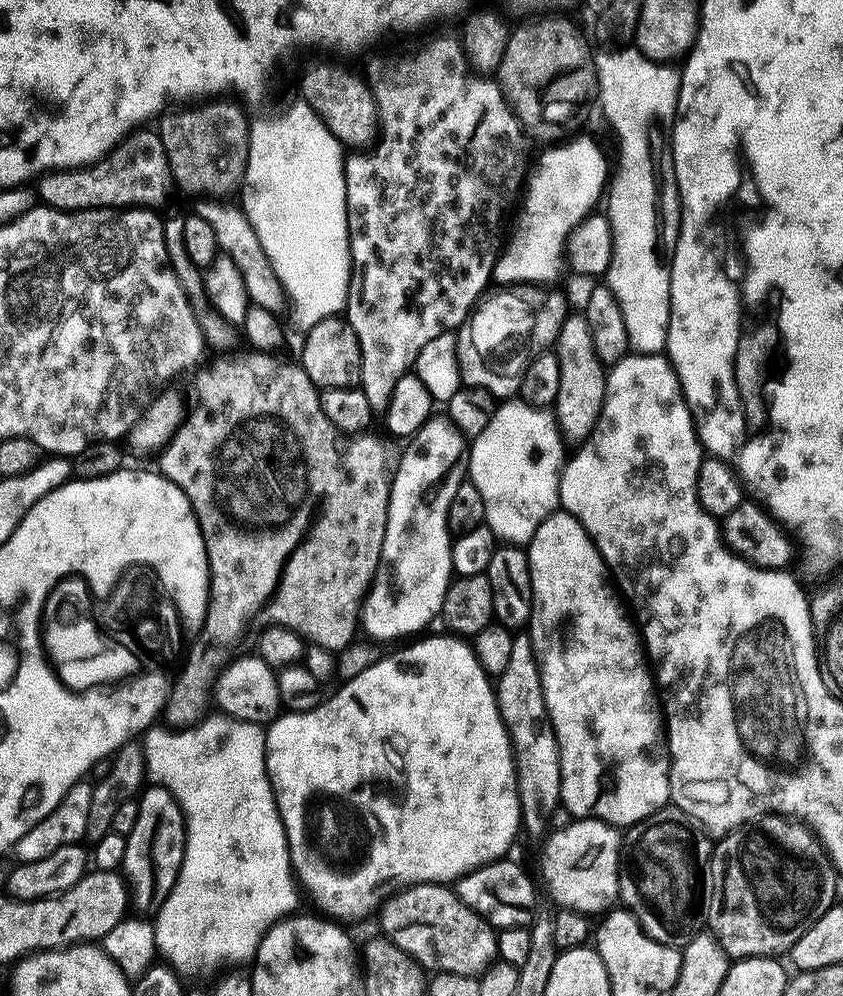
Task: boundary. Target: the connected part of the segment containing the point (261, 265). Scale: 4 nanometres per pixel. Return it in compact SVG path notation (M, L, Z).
M216 198L201 199L195 205L195 215L204 212L204 216L208 216L205 222L210 225L210 230L214 232L216 247L223 255L230 257L238 266L248 291L249 301L258 307L269 308L271 310L278 309L279 304L282 304L280 297L282 289L276 283L276 275L272 272L270 262L266 258L266 250L262 250L262 242L258 242L258 234L254 234L254 230L250 226L248 216L244 212L243 207L236 205L235 208L232 204L220 203L224 202Z

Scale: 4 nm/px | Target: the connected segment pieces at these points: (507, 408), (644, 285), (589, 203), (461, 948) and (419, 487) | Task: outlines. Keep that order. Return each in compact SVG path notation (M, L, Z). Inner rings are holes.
M519 398L501 403L500 409L489 415L488 425L471 441L466 456L470 482L482 494L484 524L497 541L517 546L527 545L542 522L557 511L560 503L560 470L566 460L565 441L560 435L556 417L543 408L532 408Z
M628 46L621 52L599 52L594 56L596 65L596 87L600 104L604 107L604 116L608 119L610 127L616 131L616 136L620 139L620 166L610 182L610 189L606 194L606 204L608 209L606 215L612 227L612 257L610 266L606 273L606 286L618 298L618 306L622 310L622 319L626 322L626 334L628 335L628 346L636 354L660 354L665 351L668 343L668 319L670 318L670 250L676 247L676 236L680 232L680 192L676 188L676 176L672 173L672 161L670 159L670 144L666 139L665 129L671 125L676 118L676 107L678 106L678 94L680 93L680 72L672 69L668 62L657 62L649 60L647 56L637 52L635 47Z
M576 136L573 140L568 140L565 144L553 143L551 146L553 148L548 148L540 156L540 161L535 164L534 167L527 173L526 176L526 187L523 189L522 197L524 196L524 201L520 204L520 213L516 216L516 225L512 228L512 237L507 237L506 243L503 245L502 251L497 255L496 264L492 267L492 280L495 283L500 283L500 286L512 286L508 284L552 284L560 275L563 274L564 268L566 272L566 249L568 247L568 241L575 231L576 227L582 223L583 220L587 219L588 216L593 215L596 203L601 203L602 197L606 192L606 185L610 180L610 168L608 172L608 160L604 157L604 152L600 149L600 144L592 136Z
M443 883L413 884L401 887L387 897L378 908L380 928L383 935L411 959L429 973L449 972L450 974L466 974L479 977L484 969L497 959L496 937L491 924L476 912L470 911L455 893Z
M430 418L423 424L415 436L407 441L408 449L404 452L404 457L400 460L400 465L395 465L394 475L392 476L392 489L388 495L388 521L386 522L386 534L382 542L382 554L380 555L380 564L376 567L376 576L372 580L372 586L368 590L367 596L364 597L364 602L360 606L360 618L358 621L359 627L372 640L396 640L399 636L412 636L423 633L428 623L432 619L441 615L444 607L444 599L446 598L446 590L448 585L454 579L452 571L452 546L450 543L450 533L448 530L448 511L450 510L450 502L454 502L454 490L458 490L458 486L462 483L462 472L456 469L456 463L461 463L462 457L466 452L466 440L461 435L461 431L448 418L436 420L437 418Z

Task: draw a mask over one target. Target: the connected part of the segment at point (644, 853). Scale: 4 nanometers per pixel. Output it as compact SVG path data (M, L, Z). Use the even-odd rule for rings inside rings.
M660 810L651 818L627 829L622 840L620 900L623 907L635 916L644 933L650 938L671 948L683 949L684 945L705 927L704 895L707 894L708 883L712 880L711 842L713 843L713 841L710 839L709 833L685 822L679 811L668 811Z

